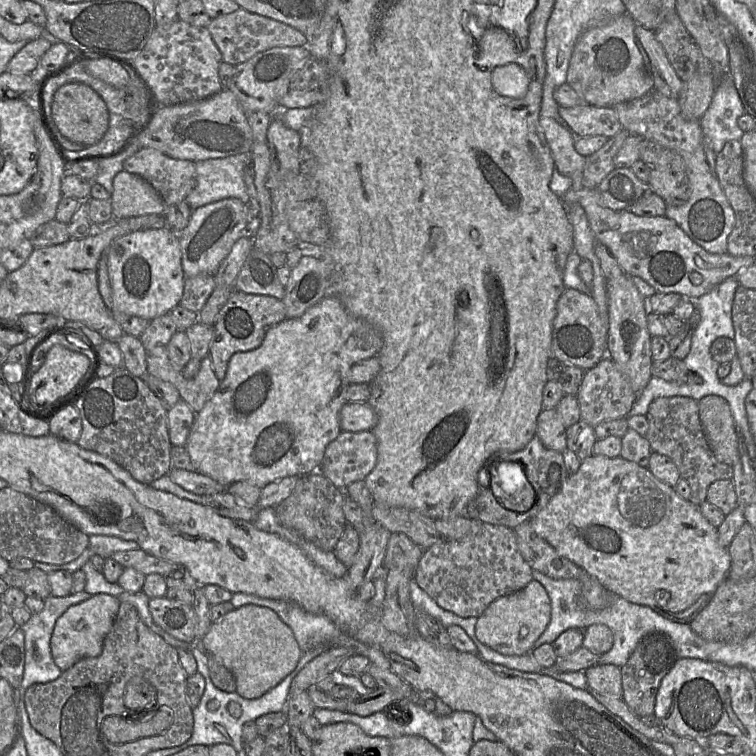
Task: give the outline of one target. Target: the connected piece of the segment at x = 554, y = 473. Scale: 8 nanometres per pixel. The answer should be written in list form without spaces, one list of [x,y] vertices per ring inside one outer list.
[[[537,435],[524,448],[495,459],[519,464],[534,488],[534,505],[519,513],[528,514],[529,520],[549,503],[569,478],[562,453],[547,448]]]

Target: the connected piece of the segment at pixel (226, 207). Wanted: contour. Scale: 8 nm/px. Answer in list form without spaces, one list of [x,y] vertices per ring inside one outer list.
[[[225,198],[192,211],[187,227],[176,234],[181,249],[182,268],[186,277],[199,274],[216,275],[221,262],[235,242],[248,235],[245,203],[235,198]]]

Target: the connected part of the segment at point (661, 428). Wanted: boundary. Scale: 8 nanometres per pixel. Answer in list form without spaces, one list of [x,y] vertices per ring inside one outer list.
[[[686,396],[658,397],[650,404],[646,417],[649,429],[645,437],[652,451],[668,456],[675,463],[681,478],[685,479],[691,487],[690,502],[700,506],[707,500],[707,491],[713,482],[733,478],[733,466],[718,461],[708,444],[700,421],[697,400]]]

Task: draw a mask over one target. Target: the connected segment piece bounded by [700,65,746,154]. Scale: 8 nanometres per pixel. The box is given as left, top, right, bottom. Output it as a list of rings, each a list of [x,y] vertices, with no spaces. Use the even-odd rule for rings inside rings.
[[[728,65],[728,72],[721,78],[716,91],[713,95],[712,102],[700,119],[700,125],[704,134],[705,141],[718,154],[730,140],[739,140],[744,134],[744,131],[738,126],[738,119],[745,114],[745,109],[740,99],[739,93],[731,78],[731,73]]]

